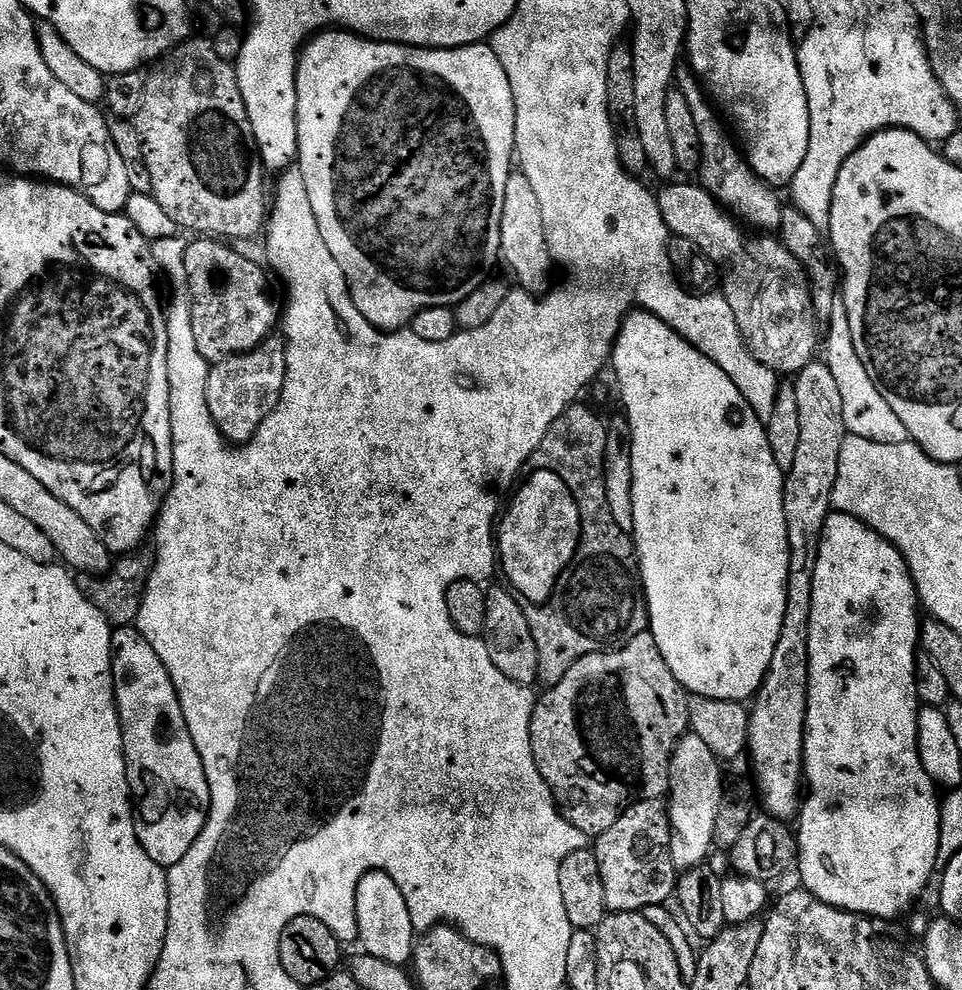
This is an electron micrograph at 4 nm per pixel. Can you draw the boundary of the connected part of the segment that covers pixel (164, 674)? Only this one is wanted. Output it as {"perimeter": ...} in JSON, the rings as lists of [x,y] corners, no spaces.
{"perimeter":[[[135,626],[116,628],[113,631],[112,678],[116,681],[116,709],[124,735],[128,791],[132,794],[134,808],[138,813],[140,841],[146,854],[150,854],[154,862],[167,870],[186,858],[190,846],[198,842],[198,834],[202,834],[208,821],[210,786],[206,782],[206,770],[202,766],[198,746],[194,746],[194,738],[190,738],[174,682],[162,658],[154,654],[154,646],[146,642],[140,629]]]}

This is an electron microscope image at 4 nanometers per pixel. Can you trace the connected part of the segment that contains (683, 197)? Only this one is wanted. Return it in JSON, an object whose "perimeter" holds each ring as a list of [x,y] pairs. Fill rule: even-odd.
{"perimeter":[[[699,183],[672,184],[658,192],[662,218],[666,222],[672,236],[686,238],[686,242],[694,242],[722,277],[722,295],[730,302],[730,310],[734,310],[734,318],[748,349],[770,370],[778,374],[795,374],[817,359],[816,347],[822,344],[822,324],[816,314],[812,301],[812,290],[808,286],[808,275],[799,262],[786,250],[786,246],[775,235],[753,234],[745,225],[737,221],[728,209],[710,195]]]}

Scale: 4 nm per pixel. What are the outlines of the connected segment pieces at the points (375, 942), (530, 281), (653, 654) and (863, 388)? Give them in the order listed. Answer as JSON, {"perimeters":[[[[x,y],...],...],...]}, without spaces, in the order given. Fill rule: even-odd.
{"perimeters":[[[[371,871],[361,878],[356,887],[356,921],[358,922],[358,944],[374,958],[393,962],[408,962],[412,959],[414,929],[410,918],[408,898],[398,890],[398,882],[385,872]]],[[[513,174],[506,182],[506,203],[502,206],[502,238],[500,255],[503,263],[508,263],[510,271],[516,275],[521,289],[533,294],[549,291],[548,279],[552,276],[554,265],[546,242],[546,230],[542,222],[542,210],[538,206],[538,194],[522,174]]],[[[651,631],[639,632],[633,640],[628,641],[619,650],[605,652],[588,653],[580,661],[574,662],[570,670],[566,671],[566,676],[553,688],[547,689],[537,699],[536,709],[532,711],[532,721],[530,722],[530,746],[534,750],[534,762],[542,774],[548,789],[552,791],[552,796],[556,803],[563,809],[564,817],[569,820],[578,830],[585,832],[589,838],[601,836],[624,812],[625,808],[631,808],[638,800],[645,798],[660,798],[668,790],[668,771],[672,754],[678,742],[689,731],[688,726],[688,696],[682,694],[680,683],[670,674],[670,666],[666,666],[666,658],[658,650],[658,642],[654,642]]],[[[836,303],[832,311],[832,319],[826,328],[826,348],[828,357],[826,363],[830,374],[838,381],[838,391],[842,394],[842,418],[844,430],[849,436],[866,438],[870,442],[883,444],[907,444],[910,437],[906,426],[902,426],[902,418],[894,414],[890,402],[882,398],[878,386],[866,374],[866,366],[862,366],[862,358],[858,358],[858,350],[854,350],[854,338],[850,334],[850,318],[846,306]],[[829,327],[829,328],[828,328]]]]}

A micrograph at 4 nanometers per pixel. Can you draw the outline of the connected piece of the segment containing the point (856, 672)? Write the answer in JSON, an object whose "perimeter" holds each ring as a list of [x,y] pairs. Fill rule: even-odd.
{"perimeter":[[[835,510],[828,513],[826,526],[822,530],[818,566],[814,570],[814,598],[810,606],[808,623],[808,709],[804,727],[804,775],[806,777],[806,803],[799,817],[798,827],[798,869],[803,891],[816,896],[835,908],[854,912],[869,918],[892,920],[900,916],[924,891],[937,875],[942,815],[942,796],[938,786],[926,774],[922,758],[918,754],[916,741],[916,658],[921,647],[920,597],[916,595],[916,583],[912,581],[912,569],[904,556],[886,538],[872,528],[867,528],[858,518]]]}

